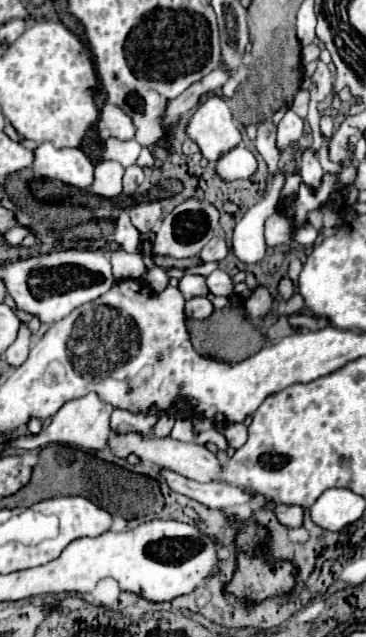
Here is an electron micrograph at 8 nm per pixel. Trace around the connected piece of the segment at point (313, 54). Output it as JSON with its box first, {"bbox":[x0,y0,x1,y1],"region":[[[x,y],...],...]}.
{"bbox":[301,43,321,66],"region":[[[312,43],[310,45],[302,47],[301,50],[301,63],[303,66],[307,65],[309,62],[317,60],[319,58],[321,49],[316,44]]]}

